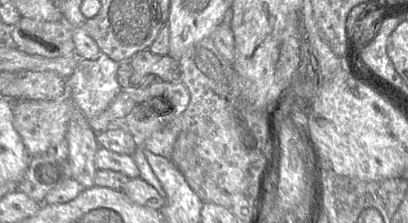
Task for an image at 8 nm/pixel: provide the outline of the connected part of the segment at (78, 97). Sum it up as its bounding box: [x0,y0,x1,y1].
[66,54,122,119]

